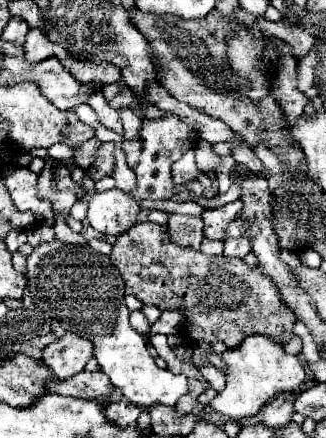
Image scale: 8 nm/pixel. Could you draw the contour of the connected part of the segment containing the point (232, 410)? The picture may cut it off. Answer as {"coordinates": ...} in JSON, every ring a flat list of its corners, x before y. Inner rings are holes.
{"coordinates":[[254,334,246,338,238,348,228,350,224,354,224,362,228,366,228,382,226,388,210,402,210,406,232,420,258,414,266,402,286,392,298,392,306,380,306,372,298,356,284,352,280,344,262,334]]}

